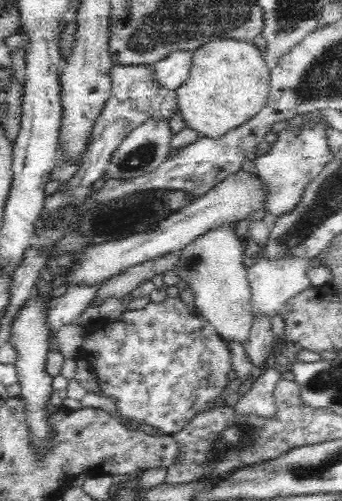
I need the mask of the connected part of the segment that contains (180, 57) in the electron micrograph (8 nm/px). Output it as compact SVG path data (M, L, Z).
M173 51L170 55L151 65L151 78L158 87L175 92L189 75L190 51Z

